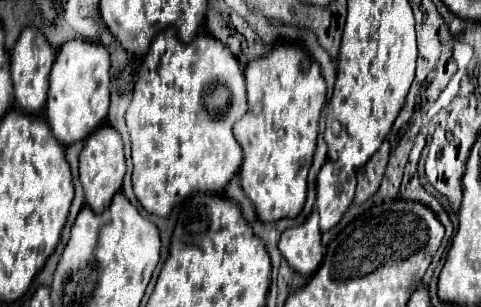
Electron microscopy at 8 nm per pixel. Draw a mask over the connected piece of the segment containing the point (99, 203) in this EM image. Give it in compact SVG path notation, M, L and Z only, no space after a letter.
M111 126L97 128L85 142L81 154L79 154L79 178L85 190L85 202L93 212L103 212L113 196L121 190L125 176L125 152L123 152L123 140L119 132Z

